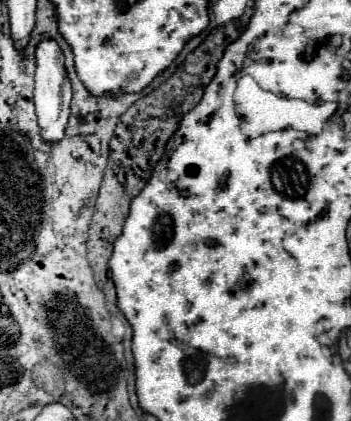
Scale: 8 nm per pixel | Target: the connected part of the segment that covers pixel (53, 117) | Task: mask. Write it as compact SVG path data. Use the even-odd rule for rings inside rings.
M42 41L36 47L36 87L34 87L34 105L36 105L36 117L40 125L40 135L46 143L54 145L64 137L64 129L70 117L70 99L72 89L70 81L64 69L64 55L56 41Z

